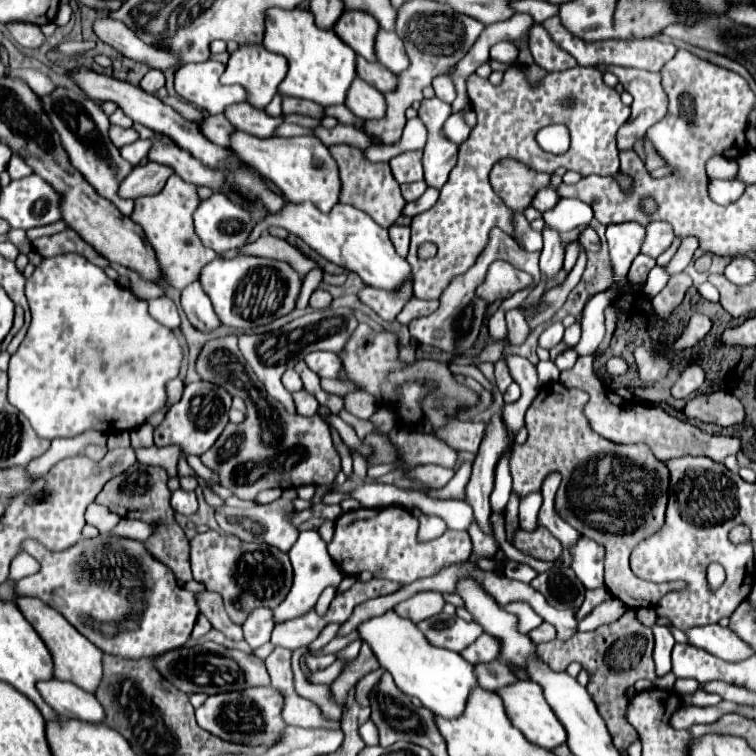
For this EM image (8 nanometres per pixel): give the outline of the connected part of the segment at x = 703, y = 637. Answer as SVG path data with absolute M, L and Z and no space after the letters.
M719 624L693 626L687 628L685 634L691 646L707 650L709 654L723 658L727 662L739 662L755 654L751 646L747 646L745 642L741 642L741 638L737 638L737 634L733 634L729 628L723 628Z

